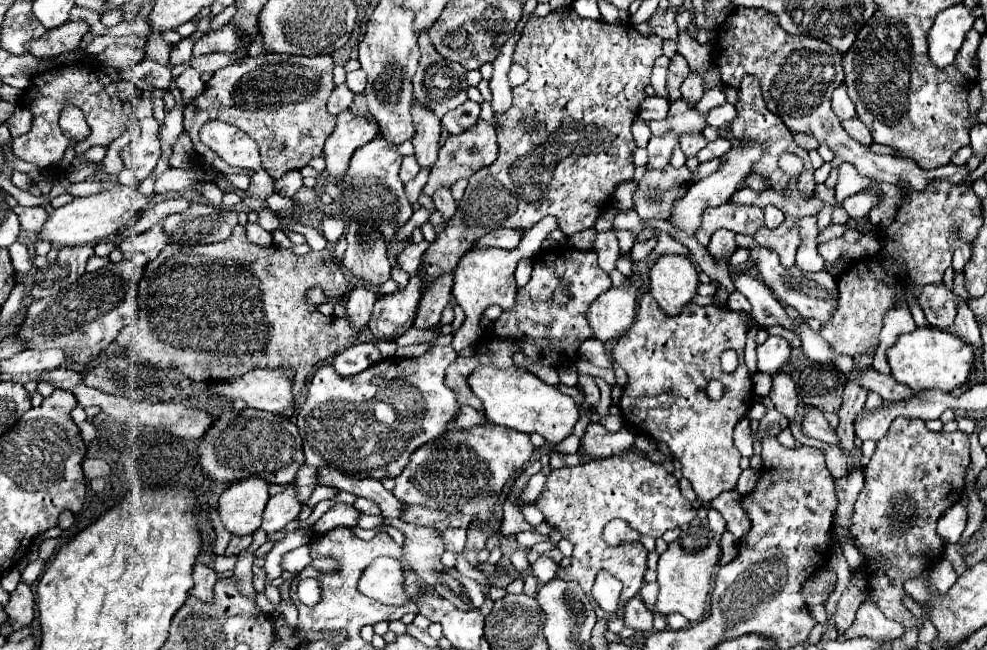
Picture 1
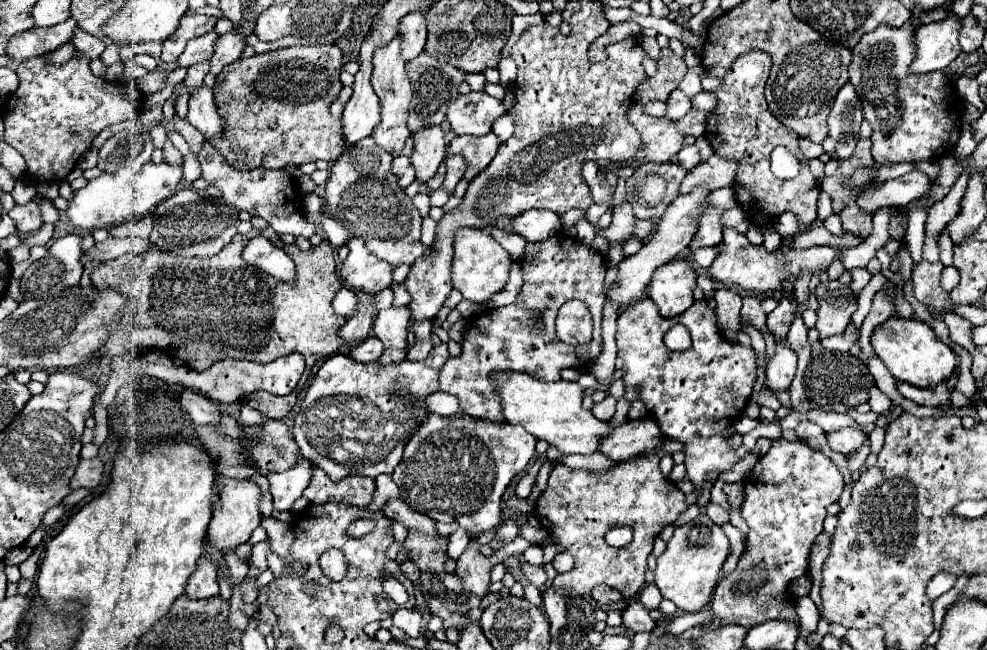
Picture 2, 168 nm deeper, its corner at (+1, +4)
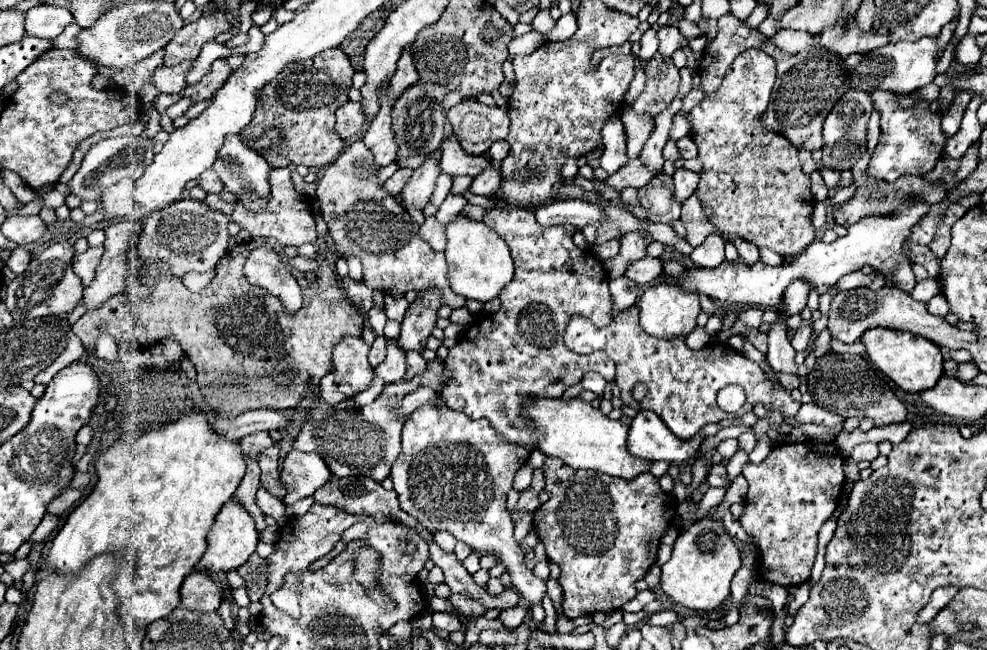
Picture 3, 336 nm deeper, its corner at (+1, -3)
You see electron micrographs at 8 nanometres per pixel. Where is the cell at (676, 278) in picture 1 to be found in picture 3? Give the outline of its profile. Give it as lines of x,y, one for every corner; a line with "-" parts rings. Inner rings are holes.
659,282
651,288
647,288
639,300
641,310
641,328
657,338
675,338
675,336
687,336
695,330
695,320
701,312
699,298
693,292
685,292
675,282

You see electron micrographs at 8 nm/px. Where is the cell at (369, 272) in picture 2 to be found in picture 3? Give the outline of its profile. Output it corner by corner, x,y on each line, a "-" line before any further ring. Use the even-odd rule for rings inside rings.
345,276
343,288
347,292
347,298
353,302
353,306
357,306
363,312
369,312
369,308
373,306
373,290
365,282
355,282
353,278

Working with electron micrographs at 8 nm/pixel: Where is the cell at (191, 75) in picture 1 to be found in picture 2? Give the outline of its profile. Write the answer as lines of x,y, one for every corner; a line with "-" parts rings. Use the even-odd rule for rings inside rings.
205,85
199,87
199,89
191,95
187,121
189,121
199,133
203,133
203,137
205,137
207,141
211,141
211,139
215,139
215,137
223,137
225,121
223,121
223,117
217,113
215,101
213,101
213,91
207,89

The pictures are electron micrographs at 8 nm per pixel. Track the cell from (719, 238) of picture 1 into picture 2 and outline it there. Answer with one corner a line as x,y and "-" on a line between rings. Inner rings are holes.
723,229
723,243
725,247
717,255
717,259
711,263
709,275
725,287
741,287
747,291
757,291
757,293
781,291
787,281
795,283
803,271
809,271
811,275
819,275
827,271
829,265
835,261
835,257
841,257
843,253
837,247
811,247
805,251
797,251
797,249
767,251
763,245
751,245
745,235
733,229

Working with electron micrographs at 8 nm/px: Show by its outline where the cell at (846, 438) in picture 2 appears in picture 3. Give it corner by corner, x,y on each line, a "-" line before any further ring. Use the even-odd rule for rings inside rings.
857,444
851,452
851,458
855,462
861,462
861,460
875,460
879,456
879,450
877,450
877,444

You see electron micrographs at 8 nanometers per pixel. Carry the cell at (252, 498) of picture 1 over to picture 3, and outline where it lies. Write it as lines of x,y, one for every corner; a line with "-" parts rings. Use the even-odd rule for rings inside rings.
231,498
219,510
217,520
215,520
211,532
207,534
207,552
203,554
203,558
199,560
199,564
195,568
197,570
211,570
211,572
219,572
219,570
229,572
229,570
235,570
241,564
245,564
247,558
255,552
257,542
259,542
259,534
255,530
253,518
241,506
241,502
237,502
235,498

